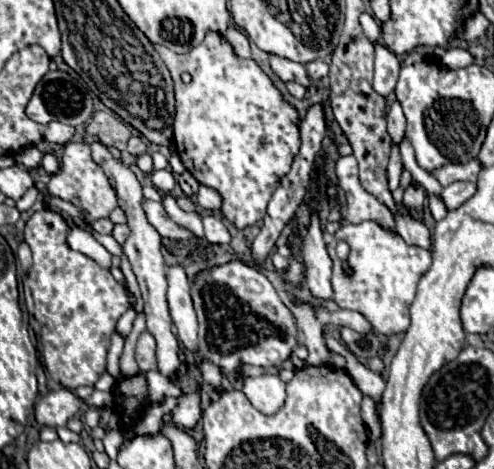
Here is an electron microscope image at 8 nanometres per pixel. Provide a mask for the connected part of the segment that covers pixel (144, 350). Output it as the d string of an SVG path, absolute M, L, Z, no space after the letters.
M144 330L140 336L138 336L138 342L136 342L136 362L138 362L138 368L140 370L156 370L156 358L154 358L154 348L156 348L156 342L152 338L152 334L148 330Z

